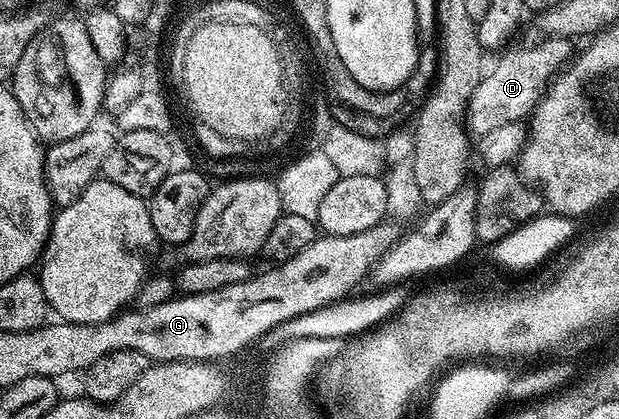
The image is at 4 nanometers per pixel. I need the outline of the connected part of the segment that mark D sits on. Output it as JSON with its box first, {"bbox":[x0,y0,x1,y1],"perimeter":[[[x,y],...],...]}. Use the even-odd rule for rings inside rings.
{"bbox":[466,36,574,137],"perimeter":[[[550,36],[541,41],[541,44],[532,44],[517,52],[505,51],[505,56],[481,75],[466,113],[466,128],[473,137],[490,134],[490,130],[506,126],[506,122],[520,122],[529,117],[552,77],[572,59],[574,48],[568,45],[571,43],[565,37]]]}

